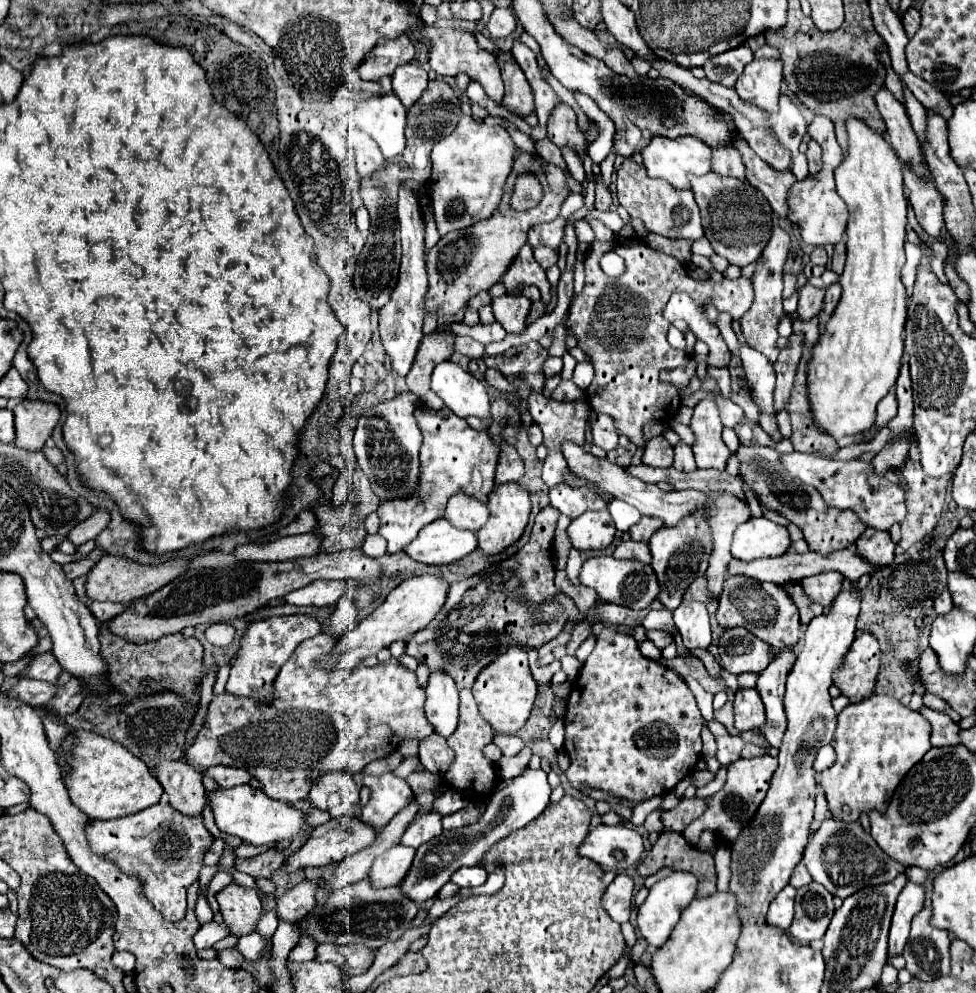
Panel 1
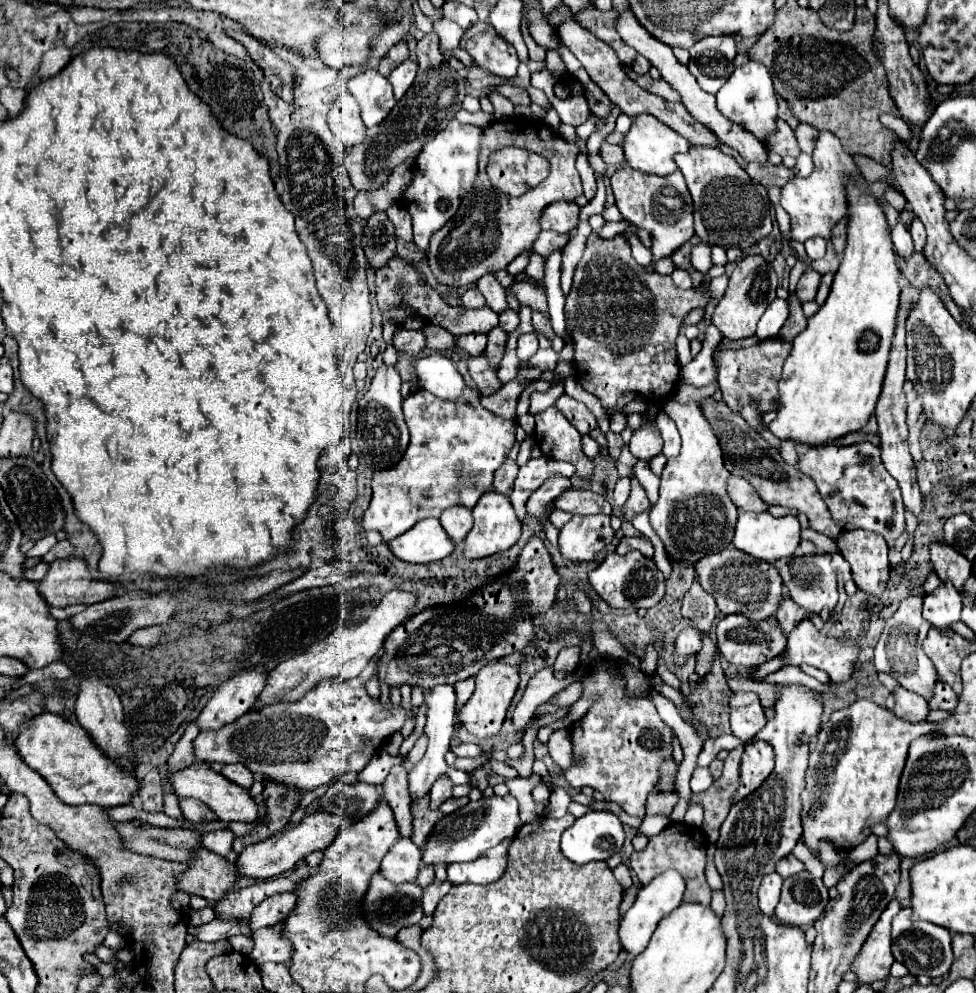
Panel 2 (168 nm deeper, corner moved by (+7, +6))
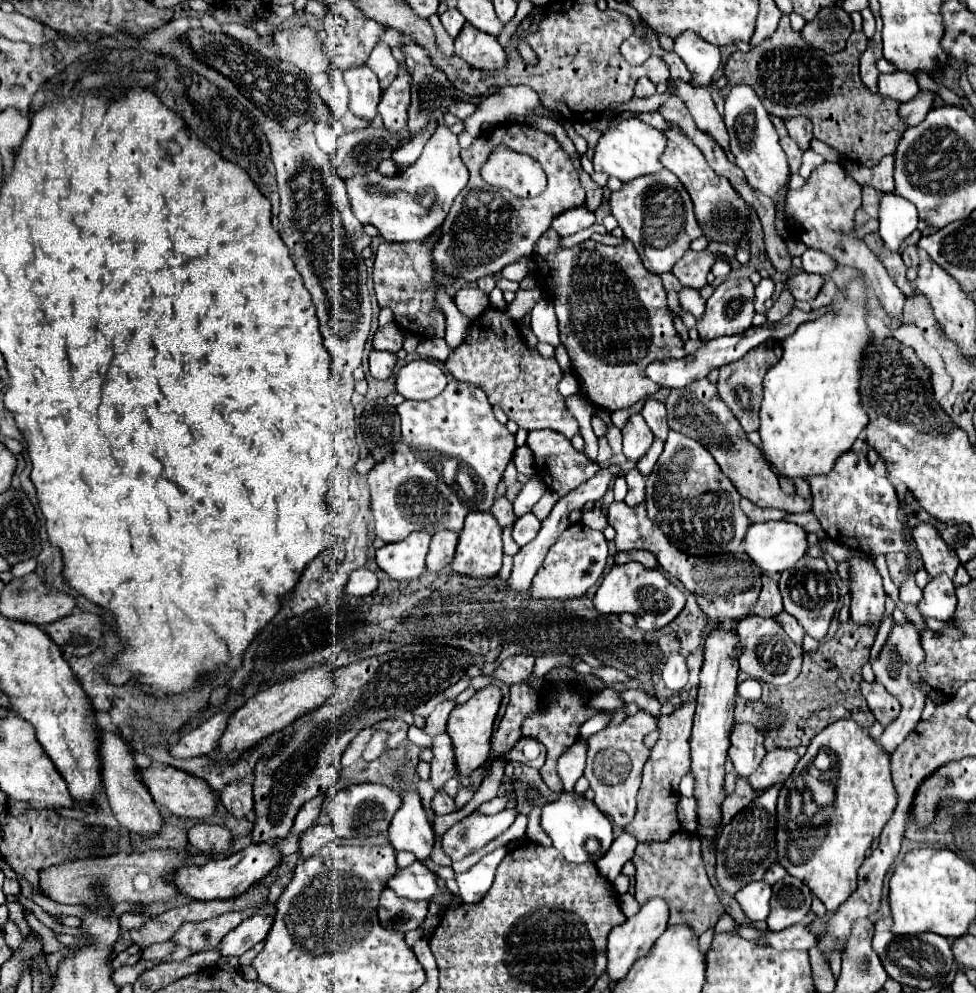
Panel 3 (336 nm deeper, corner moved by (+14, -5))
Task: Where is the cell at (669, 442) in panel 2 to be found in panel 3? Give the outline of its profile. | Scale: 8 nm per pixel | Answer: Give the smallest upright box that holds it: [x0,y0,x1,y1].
[641,399,669,439]

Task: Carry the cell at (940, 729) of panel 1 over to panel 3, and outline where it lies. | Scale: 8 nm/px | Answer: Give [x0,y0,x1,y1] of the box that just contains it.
[861,681,901,727]

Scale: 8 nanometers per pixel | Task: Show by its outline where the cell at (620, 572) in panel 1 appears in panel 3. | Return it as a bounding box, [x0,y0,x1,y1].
[595,561,685,631]

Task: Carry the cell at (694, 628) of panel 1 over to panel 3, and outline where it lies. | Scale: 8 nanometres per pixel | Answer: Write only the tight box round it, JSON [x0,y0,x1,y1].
[661,655,687,693]

